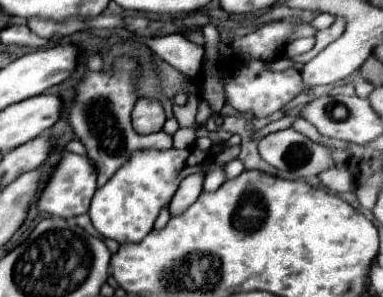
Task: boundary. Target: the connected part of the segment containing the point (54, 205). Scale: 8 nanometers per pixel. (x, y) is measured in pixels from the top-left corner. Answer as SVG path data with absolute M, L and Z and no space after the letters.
M62 152L60 162L50 174L50 180L40 192L40 198L36 200L36 208L40 214L50 218L74 218L88 212L94 192L96 192L96 168L92 166L92 160L88 156Z

